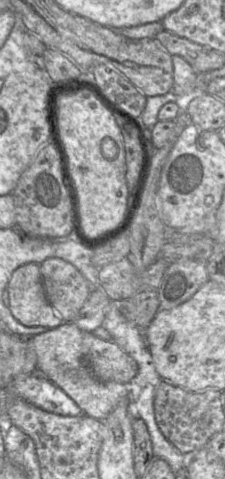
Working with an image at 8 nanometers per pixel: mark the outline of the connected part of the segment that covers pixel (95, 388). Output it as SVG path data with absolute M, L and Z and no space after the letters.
M64 322L56 328L29 338L37 356L37 369L50 382L63 390L82 410L82 413L104 420L121 401L129 401L126 383L103 382L91 372L82 354L83 334L74 323Z

